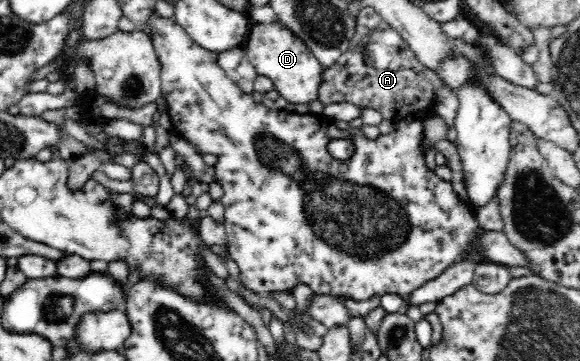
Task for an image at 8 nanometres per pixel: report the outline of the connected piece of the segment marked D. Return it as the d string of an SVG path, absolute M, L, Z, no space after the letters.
M276 23L252 24L246 43L242 47L246 58L258 72L274 82L274 89L290 103L310 103L318 99L318 88L322 81L322 66L304 40L288 30L288 27Z

